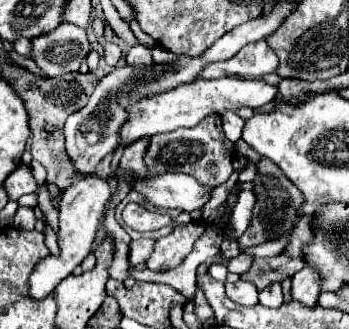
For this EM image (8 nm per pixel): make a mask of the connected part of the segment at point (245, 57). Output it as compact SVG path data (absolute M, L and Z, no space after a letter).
M266 40L246 44L232 60L224 60L224 76L262 78L264 74L276 72L278 56L272 52Z

